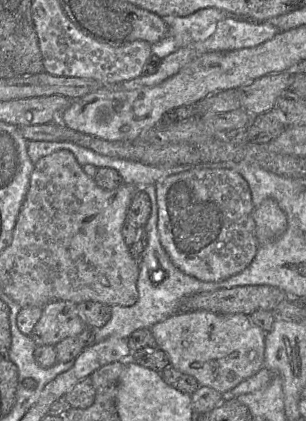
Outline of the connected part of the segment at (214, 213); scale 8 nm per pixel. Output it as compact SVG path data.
M192 169L169 175L155 184L157 229L162 247L183 273L204 282L219 282L250 265L258 241L255 235L252 196L244 177L231 169Z

